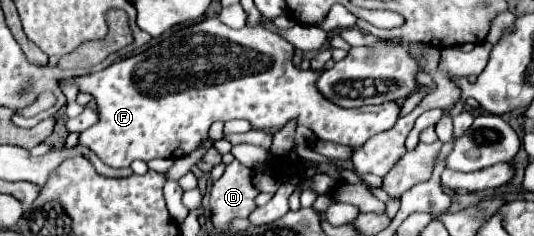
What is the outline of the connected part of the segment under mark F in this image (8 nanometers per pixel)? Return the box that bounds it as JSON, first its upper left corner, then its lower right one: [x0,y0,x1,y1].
[69,18,400,168]

